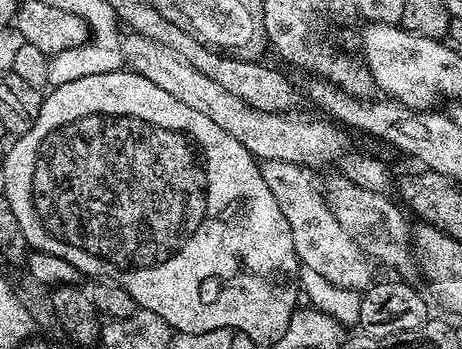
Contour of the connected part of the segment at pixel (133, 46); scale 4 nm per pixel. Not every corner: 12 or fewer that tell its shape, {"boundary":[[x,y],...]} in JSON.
{"boundary":[[127,33],[122,61],[255,159],[337,163],[341,125],[262,112],[176,52]]}

